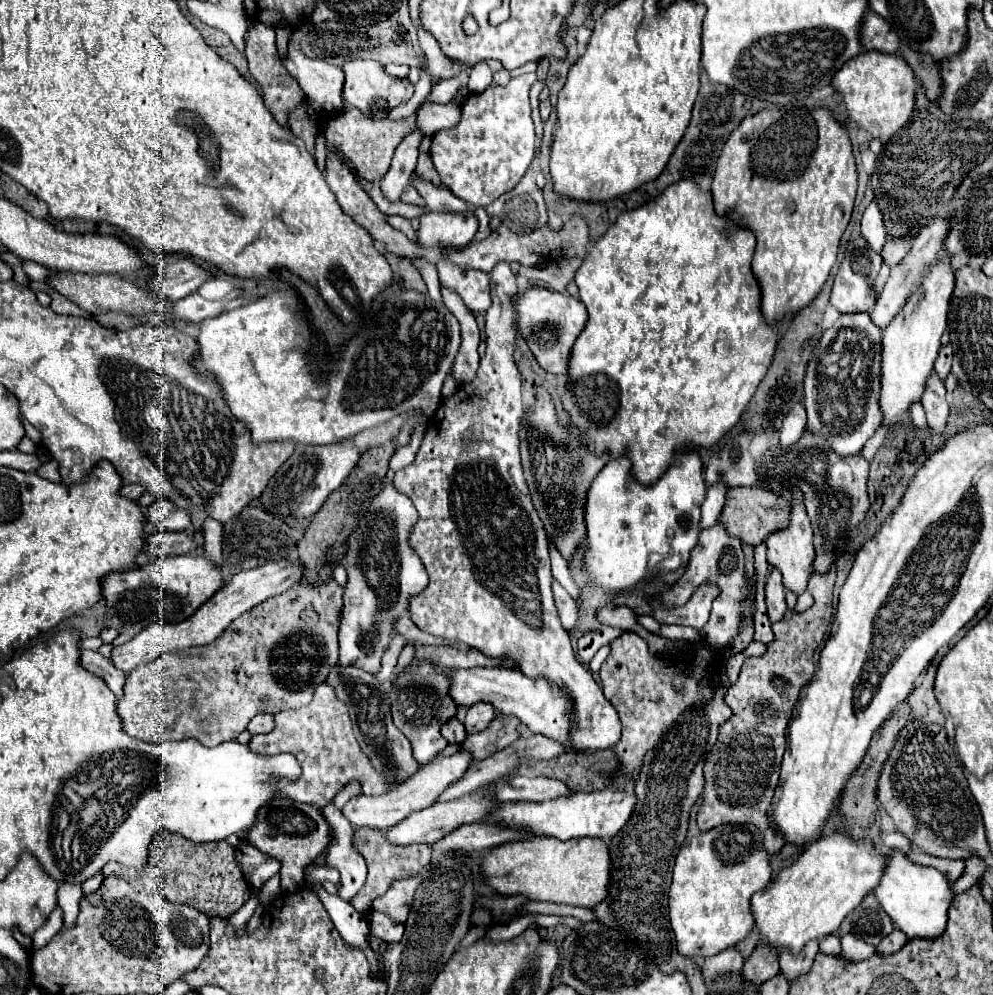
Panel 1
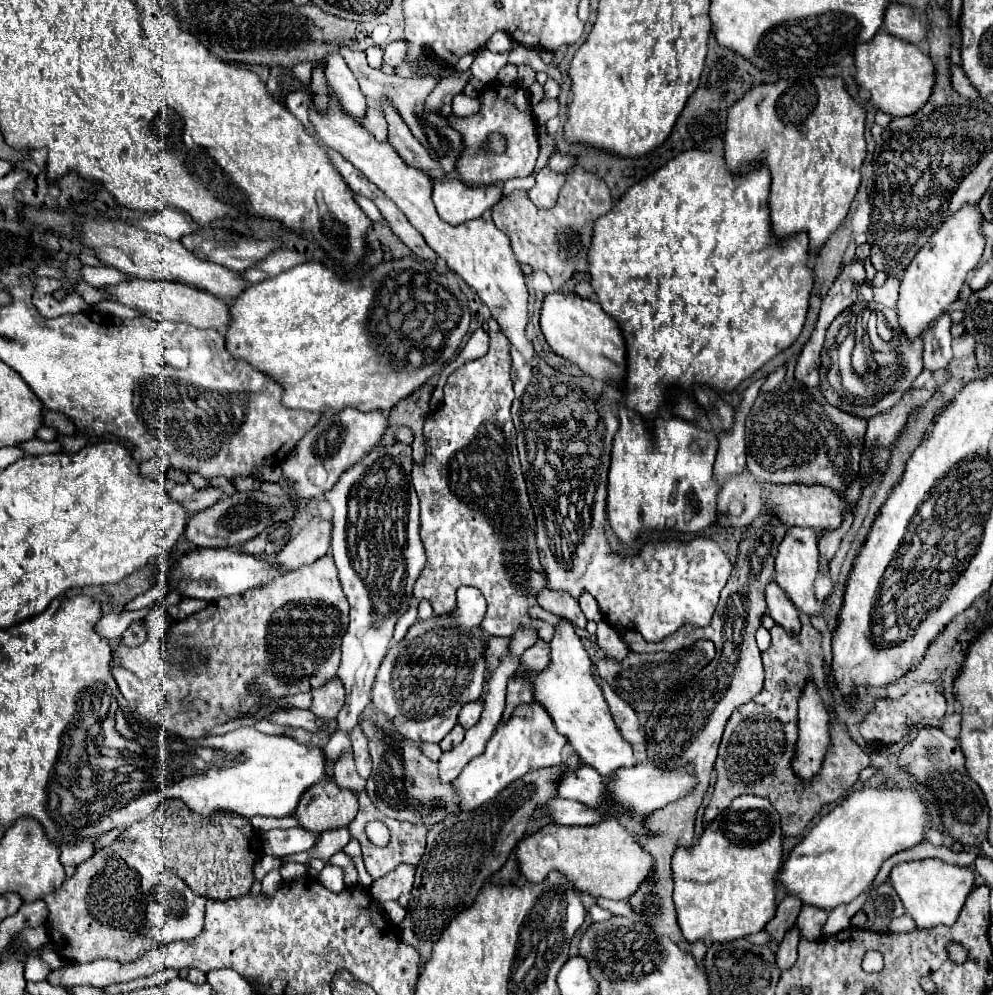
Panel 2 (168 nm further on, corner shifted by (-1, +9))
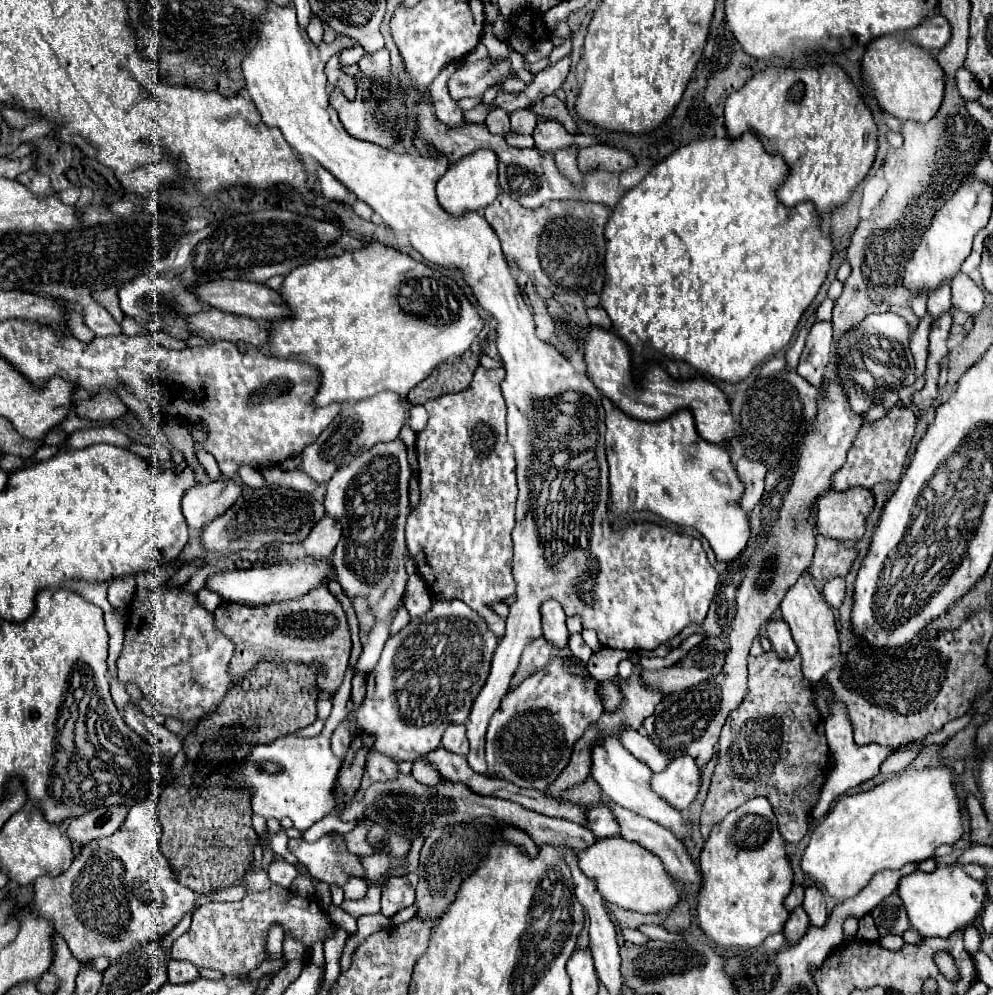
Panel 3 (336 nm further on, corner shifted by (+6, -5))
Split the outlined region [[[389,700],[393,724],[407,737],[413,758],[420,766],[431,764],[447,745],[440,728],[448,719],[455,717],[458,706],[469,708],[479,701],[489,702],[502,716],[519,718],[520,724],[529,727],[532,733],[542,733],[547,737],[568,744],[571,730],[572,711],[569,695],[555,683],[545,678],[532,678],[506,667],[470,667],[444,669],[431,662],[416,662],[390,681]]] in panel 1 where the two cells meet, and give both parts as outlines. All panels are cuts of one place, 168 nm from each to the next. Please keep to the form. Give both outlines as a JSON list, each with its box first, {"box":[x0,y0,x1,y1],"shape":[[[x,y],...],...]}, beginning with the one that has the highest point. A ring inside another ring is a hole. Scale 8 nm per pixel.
[{"box":[389,662,458,766],"shape":[[[416,662],[407,666],[403,672],[390,681],[389,700],[393,724],[407,737],[412,748],[413,758],[420,766],[431,764],[447,745],[440,728],[448,719],[455,717],[458,706],[446,696],[449,684],[446,680],[447,669],[434,666],[431,662]]]},{"box":[446,667,572,744],"shape":[[[506,667],[450,668],[446,680],[449,684],[446,696],[457,706],[469,708],[479,701],[492,703],[497,714],[519,718],[520,724],[527,725],[532,733],[542,733],[568,744],[572,703],[569,695],[555,683],[545,678],[527,677],[518,668]]]}]

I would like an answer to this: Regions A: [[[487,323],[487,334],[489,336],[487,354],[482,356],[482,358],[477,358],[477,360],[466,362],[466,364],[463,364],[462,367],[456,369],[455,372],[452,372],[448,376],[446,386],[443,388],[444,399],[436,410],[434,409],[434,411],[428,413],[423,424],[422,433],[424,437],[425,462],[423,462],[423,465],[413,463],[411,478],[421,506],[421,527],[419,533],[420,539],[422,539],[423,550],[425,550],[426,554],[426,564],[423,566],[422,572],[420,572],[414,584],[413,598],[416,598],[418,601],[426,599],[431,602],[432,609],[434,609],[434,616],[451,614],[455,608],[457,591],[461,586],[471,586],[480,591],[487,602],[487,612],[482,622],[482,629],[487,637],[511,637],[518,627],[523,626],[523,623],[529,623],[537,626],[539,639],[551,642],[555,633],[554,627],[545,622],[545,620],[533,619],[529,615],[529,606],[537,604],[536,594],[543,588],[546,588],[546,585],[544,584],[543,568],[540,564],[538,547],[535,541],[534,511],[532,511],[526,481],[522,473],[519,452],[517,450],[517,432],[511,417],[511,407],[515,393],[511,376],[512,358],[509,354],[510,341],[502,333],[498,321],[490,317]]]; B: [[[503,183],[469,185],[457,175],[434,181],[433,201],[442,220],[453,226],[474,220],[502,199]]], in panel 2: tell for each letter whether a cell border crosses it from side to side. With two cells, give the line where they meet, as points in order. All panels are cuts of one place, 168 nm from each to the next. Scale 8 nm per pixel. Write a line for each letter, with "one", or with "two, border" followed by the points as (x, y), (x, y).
A: one
B: one

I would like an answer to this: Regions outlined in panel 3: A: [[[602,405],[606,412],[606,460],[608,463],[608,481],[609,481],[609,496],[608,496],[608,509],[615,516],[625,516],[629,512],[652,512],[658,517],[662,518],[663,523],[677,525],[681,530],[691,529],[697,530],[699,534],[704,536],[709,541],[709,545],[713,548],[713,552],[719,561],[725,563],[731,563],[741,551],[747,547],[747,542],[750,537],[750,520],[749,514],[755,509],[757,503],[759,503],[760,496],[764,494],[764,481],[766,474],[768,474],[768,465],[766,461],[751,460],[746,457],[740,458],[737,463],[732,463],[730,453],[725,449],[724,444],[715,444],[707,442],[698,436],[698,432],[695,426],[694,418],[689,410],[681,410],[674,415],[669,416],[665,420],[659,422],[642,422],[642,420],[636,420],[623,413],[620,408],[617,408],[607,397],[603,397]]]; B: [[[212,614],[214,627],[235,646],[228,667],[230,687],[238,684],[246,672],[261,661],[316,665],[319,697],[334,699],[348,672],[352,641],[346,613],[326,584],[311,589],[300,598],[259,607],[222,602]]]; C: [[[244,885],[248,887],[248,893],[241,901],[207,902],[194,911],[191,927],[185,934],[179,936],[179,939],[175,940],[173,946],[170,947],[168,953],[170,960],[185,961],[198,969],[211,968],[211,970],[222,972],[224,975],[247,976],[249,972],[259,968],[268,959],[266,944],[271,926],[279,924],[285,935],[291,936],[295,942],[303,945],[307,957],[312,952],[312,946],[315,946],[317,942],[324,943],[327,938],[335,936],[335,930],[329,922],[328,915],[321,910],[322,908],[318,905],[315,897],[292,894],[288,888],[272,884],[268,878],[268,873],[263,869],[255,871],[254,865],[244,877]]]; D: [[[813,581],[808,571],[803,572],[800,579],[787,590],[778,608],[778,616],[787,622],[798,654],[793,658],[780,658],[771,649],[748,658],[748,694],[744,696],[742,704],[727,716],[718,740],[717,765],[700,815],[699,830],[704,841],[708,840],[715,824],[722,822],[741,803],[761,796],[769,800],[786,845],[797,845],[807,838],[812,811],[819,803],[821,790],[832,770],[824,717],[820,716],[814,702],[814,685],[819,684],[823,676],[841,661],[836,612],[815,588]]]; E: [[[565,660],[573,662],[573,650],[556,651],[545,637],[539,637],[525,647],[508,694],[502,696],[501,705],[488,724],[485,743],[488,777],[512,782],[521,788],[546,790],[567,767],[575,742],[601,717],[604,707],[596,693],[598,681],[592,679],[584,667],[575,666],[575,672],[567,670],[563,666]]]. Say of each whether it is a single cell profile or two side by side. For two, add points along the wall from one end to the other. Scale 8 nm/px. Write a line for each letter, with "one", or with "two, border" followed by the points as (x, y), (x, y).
A: two, border (734, 463), (735, 473), (743, 487), (738, 504), (748, 515)
B: one
C: one
D: two, border (798, 652), (801, 659), (801, 671), (814, 684)
E: two, border (556, 651), (542, 668), (531, 673), (515, 689), (508, 692)

